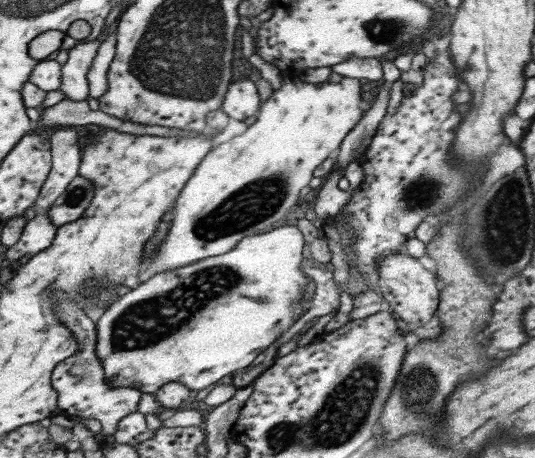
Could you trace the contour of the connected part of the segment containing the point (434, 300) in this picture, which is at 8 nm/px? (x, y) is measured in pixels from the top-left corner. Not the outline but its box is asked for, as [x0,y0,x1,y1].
[377,250,441,327]

